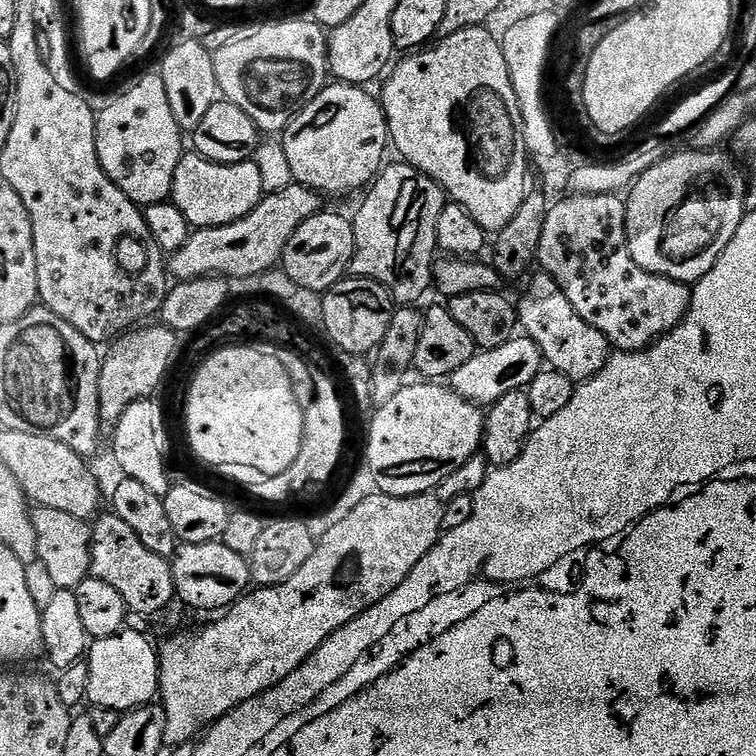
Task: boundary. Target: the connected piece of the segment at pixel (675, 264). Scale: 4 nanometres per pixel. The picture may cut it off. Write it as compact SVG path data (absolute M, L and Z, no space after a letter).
M720 150L687 151L688 152L673 151L662 162L650 166L650 170L643 172L627 193L626 207L628 210L628 245L630 246L630 254L634 258L634 262L638 262L638 266L642 266L642 270L646 270L650 274L664 276L667 280L677 280L678 282L692 286L716 265L718 258L722 254L722 250L726 250L726 246L730 246L730 238L734 238L734 234L738 234L738 226L742 226L746 215L748 178L745 169L741 167L741 165L740 168L736 165L738 160L735 155L729 154L729 156L723 156L723 151Z

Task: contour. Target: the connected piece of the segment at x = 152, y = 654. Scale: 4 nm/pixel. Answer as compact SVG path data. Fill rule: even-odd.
M125 630L117 636L92 640L86 653L86 663L90 670L90 686L86 697L89 705L123 714L131 708L151 705L157 699L160 691L158 648L142 633Z

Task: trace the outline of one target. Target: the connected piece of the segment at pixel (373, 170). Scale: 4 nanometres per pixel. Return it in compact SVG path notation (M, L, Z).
M332 82L324 87L300 112L293 116L288 127L283 129L282 143L286 150L286 162L290 162L293 181L305 184L307 188L332 196L344 196L347 192L367 189L372 181L380 175L385 163L384 151L389 151L390 137L388 135L388 120L384 117L384 106L368 93L364 86Z

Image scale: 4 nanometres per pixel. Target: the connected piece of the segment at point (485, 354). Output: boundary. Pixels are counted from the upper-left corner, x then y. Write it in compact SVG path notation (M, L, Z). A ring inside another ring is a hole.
M517 335L510 342L497 348L477 351L470 358L454 370L450 378L450 387L462 398L477 406L495 406L506 394L511 392L524 392L532 379L542 370L542 357L540 348L529 336Z

